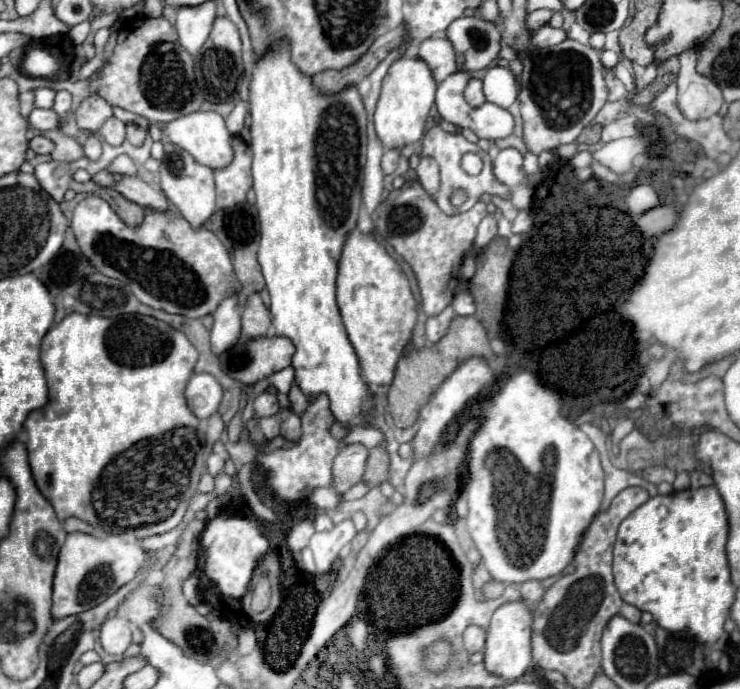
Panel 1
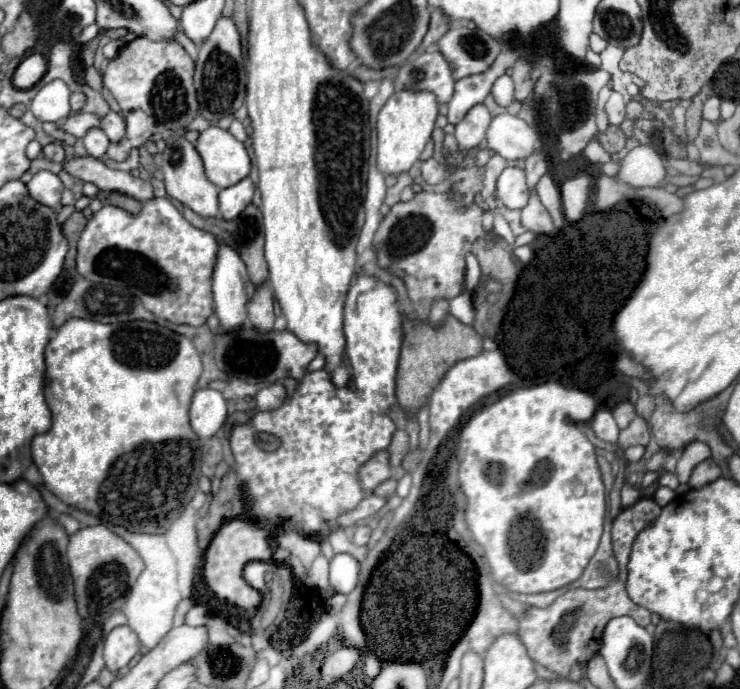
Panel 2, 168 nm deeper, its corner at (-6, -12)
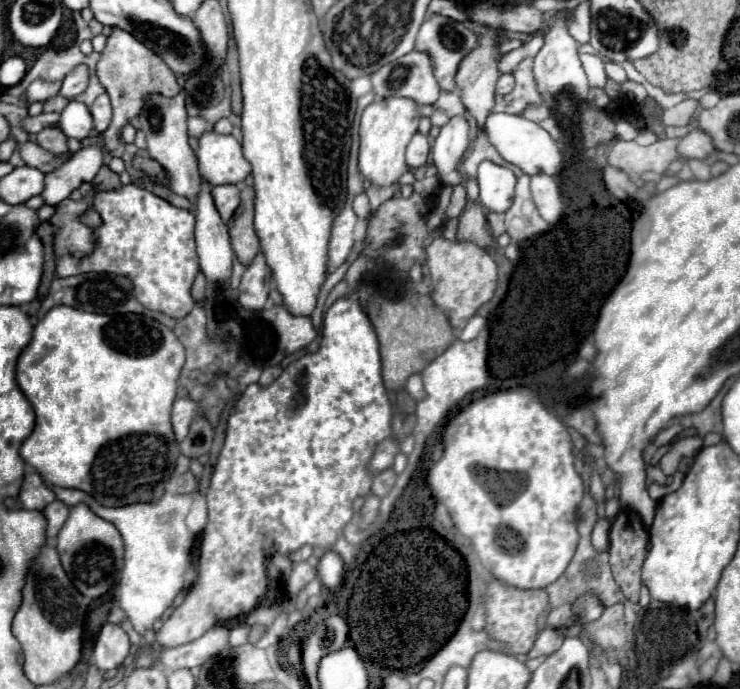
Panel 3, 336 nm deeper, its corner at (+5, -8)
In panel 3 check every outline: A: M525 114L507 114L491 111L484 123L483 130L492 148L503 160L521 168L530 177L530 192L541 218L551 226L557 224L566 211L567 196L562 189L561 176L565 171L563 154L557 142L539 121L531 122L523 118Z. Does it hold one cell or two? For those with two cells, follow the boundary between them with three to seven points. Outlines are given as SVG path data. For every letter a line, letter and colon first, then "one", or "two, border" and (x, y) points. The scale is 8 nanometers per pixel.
A: two, border (529, 176), (543, 172), (560, 178)

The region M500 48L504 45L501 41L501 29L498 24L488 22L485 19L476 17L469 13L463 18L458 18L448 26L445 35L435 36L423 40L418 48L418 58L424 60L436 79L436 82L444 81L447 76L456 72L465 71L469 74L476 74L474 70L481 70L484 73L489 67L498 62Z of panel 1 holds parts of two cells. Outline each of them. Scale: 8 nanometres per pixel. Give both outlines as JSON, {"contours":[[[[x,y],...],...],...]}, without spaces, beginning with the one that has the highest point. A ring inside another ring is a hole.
{"contours":[[[[471,13],[454,20],[448,26],[445,36],[457,52],[461,71],[472,75],[478,73],[474,70],[481,70],[480,73],[484,73],[496,64],[500,48],[504,48],[498,24],[488,22]]],[[[445,35],[423,40],[418,48],[418,58],[430,66],[436,82],[442,82],[447,76],[461,72],[457,52],[454,51],[453,44]]]]}

